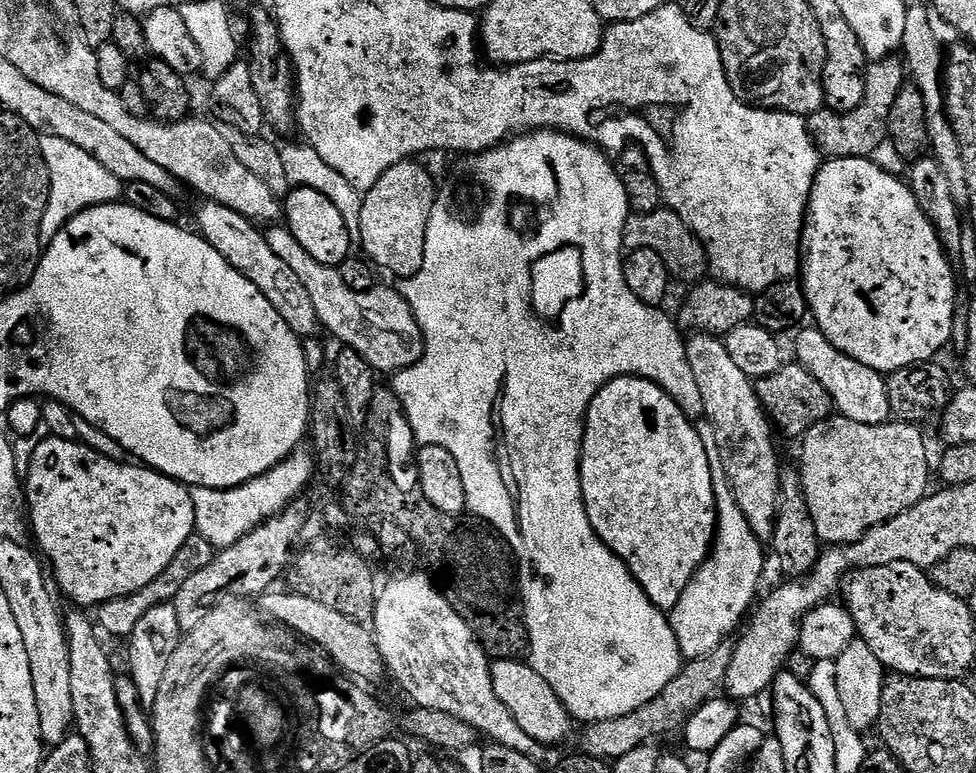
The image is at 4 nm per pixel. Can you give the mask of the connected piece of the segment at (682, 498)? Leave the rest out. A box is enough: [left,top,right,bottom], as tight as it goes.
[580,376,716,610]

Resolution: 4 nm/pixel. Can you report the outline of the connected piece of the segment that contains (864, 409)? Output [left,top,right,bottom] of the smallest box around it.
[795,326,893,426]

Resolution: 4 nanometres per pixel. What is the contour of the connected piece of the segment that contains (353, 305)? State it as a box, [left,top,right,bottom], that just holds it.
[266,226,424,374]

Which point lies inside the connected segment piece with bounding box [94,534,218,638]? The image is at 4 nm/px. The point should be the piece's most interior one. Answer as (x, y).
(118, 617)

